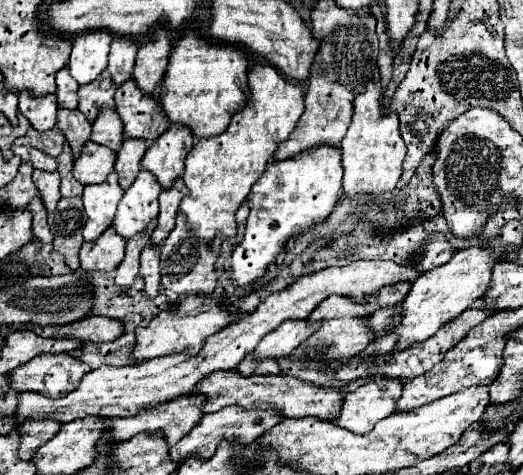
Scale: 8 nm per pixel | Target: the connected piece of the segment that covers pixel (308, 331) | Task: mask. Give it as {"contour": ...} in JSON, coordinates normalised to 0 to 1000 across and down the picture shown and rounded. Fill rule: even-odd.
{"contour":[[[547,672],[532,693],[516,697],[486,739],[489,756],[551,752],[577,718],[585,718],[612,684],[589,684],[585,672]]]}

